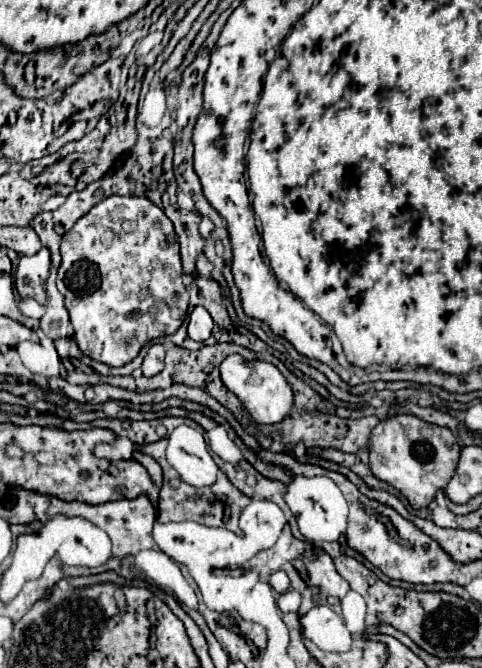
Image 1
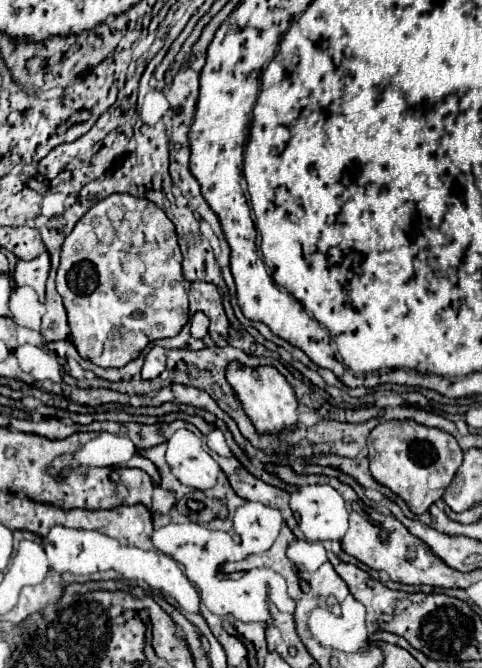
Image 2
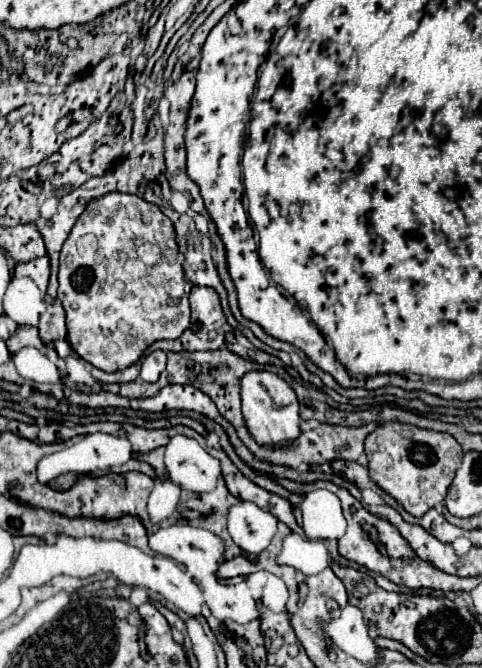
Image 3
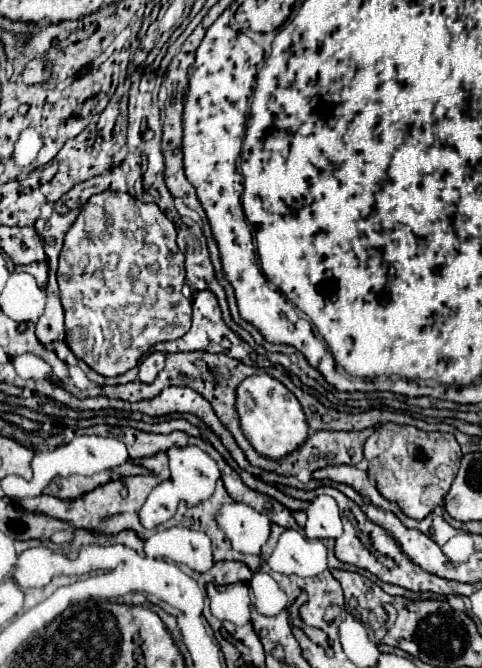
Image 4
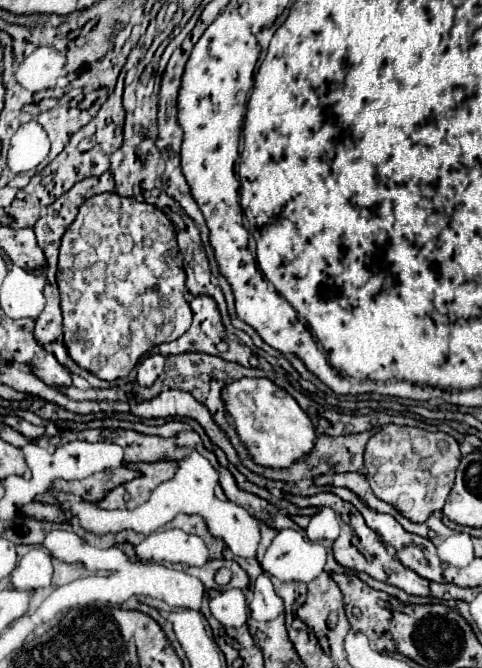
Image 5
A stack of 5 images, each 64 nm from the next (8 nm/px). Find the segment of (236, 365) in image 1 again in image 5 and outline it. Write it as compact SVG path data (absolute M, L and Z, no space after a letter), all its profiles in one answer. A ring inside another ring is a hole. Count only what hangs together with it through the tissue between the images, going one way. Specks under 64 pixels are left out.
M240 378L222 388L224 410L234 418L240 442L248 448L252 460L266 468L290 468L296 460L302 460L312 452L316 442L316 430L296 404L296 400L268 378Z

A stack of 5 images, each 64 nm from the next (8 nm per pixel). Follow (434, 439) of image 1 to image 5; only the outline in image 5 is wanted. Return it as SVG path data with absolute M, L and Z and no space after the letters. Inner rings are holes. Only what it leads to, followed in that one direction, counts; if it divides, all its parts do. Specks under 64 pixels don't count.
M388 424L368 440L364 468L374 496L392 504L404 518L420 524L432 512L444 508L460 458L458 442L446 432Z

